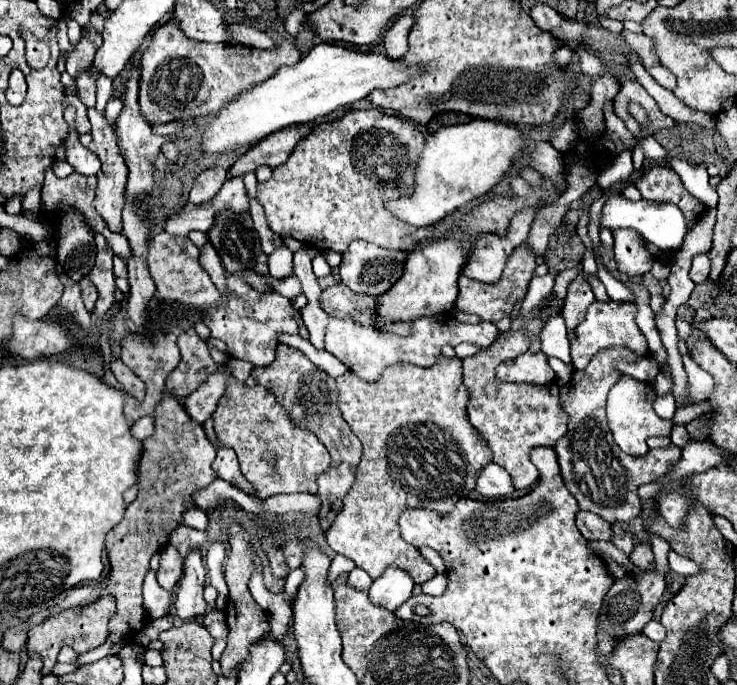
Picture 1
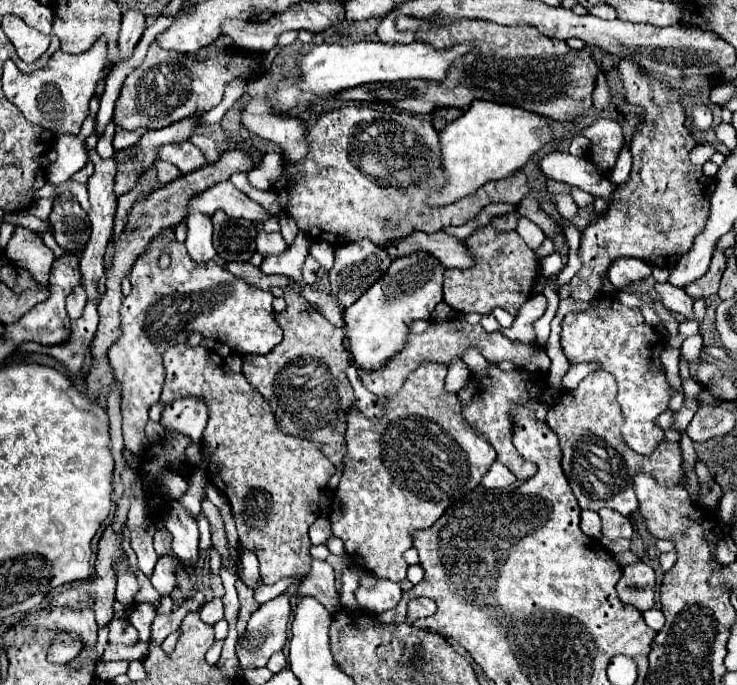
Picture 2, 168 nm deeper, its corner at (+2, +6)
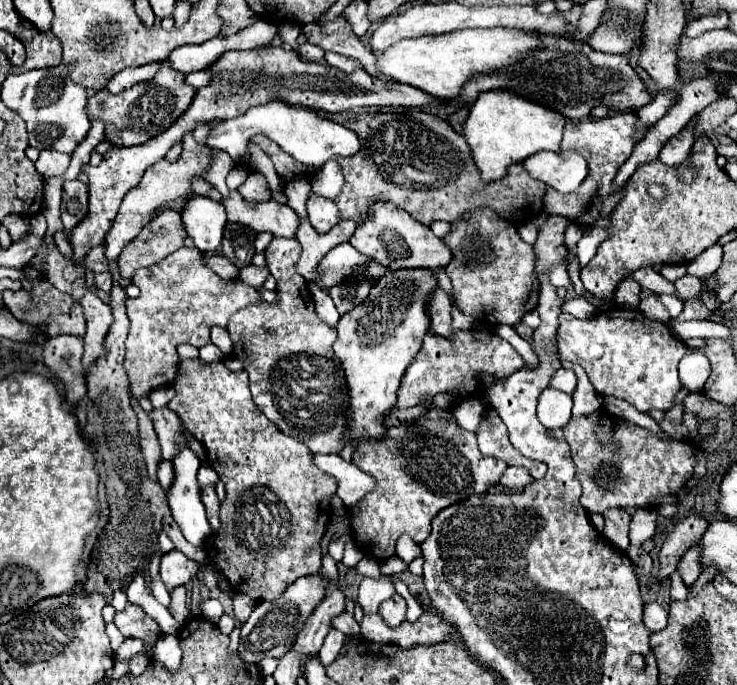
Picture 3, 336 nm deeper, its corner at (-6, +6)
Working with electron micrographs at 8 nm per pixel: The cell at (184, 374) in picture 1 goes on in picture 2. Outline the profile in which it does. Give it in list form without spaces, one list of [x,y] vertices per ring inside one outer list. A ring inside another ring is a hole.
[[[176,344],[164,352],[164,368],[166,382],[160,396],[162,404],[192,396],[208,406],[208,424],[203,432],[203,440],[208,446],[208,480],[228,498],[238,530],[238,544],[258,556],[262,582],[276,584],[286,576],[308,574],[312,562],[308,552],[312,546],[308,540],[308,528],[320,514],[320,492],[334,474],[334,464],[312,442],[292,438],[278,430],[268,402],[264,402],[264,398],[250,388],[242,374],[232,372],[216,352],[202,346],[190,348],[186,344]]]

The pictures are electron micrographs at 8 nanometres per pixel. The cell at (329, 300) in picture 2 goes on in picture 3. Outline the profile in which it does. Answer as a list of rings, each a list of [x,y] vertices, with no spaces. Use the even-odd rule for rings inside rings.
[[[210,254],[208,256],[208,266],[220,276],[220,278],[226,278],[226,280],[236,280],[238,278],[238,272],[240,272],[240,268],[234,264],[234,262],[230,262],[226,256],[222,256],[222,254]]]

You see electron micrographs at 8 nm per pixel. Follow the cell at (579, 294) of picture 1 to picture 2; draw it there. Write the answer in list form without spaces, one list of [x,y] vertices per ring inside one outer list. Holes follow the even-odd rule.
[[[620,60],[618,70],[626,88],[626,100],[640,106],[644,116],[630,142],[634,158],[630,180],[616,186],[614,202],[610,202],[608,212],[598,216],[582,232],[582,268],[570,280],[570,296],[584,302],[594,300],[600,294],[602,280],[608,274],[610,264],[618,258],[638,258],[652,266],[672,270],[678,264],[678,258],[690,250],[694,238],[704,230],[710,214],[710,194],[716,186],[714,178],[704,176],[702,166],[690,164],[690,152],[694,150],[696,140],[686,126],[686,114],[678,90],[668,82],[660,82],[644,70],[638,70],[630,60]],[[656,210],[666,210],[672,216],[668,232],[658,230],[658,222],[654,222]]]

